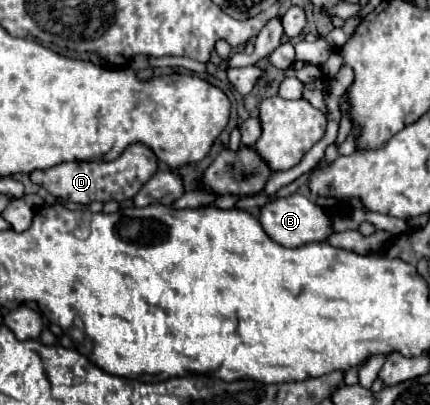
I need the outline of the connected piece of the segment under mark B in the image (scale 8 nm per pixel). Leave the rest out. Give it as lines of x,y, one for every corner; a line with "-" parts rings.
293,193
289,197
277,197
265,203
259,211
259,223
273,241
289,247
305,245
305,241
325,241
325,237
331,235
331,219
327,217
327,213
299,193

